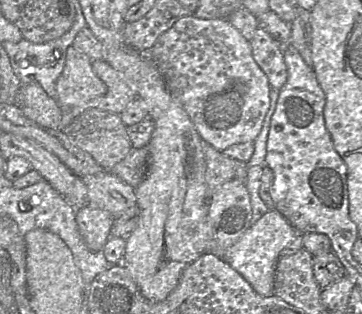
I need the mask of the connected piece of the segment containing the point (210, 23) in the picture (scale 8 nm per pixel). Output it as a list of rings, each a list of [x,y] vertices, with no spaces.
[[[183,16],[146,53],[203,141],[220,152],[235,144],[254,142],[270,107],[271,87],[252,56],[250,41],[228,18]]]

